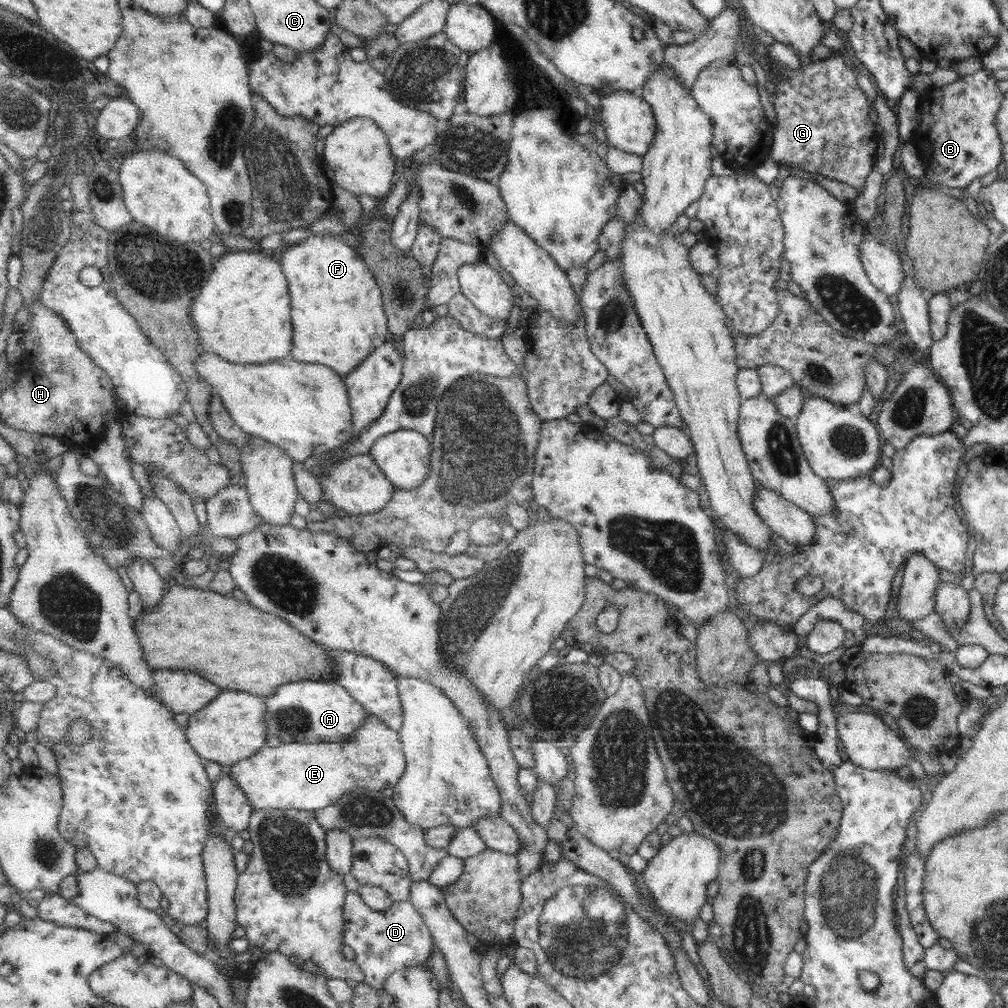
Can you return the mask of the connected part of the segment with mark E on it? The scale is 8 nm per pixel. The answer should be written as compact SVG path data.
M370 714L366 725L349 740L336 744L320 743L306 744L300 742L282 743L277 747L266 746L253 758L243 760L229 768L237 783L247 792L254 808L264 810L268 808L284 808L296 810L317 811L334 806L341 796L357 788L374 789L394 788L401 782L409 767L409 760L405 751L405 742L401 733L376 715Z

